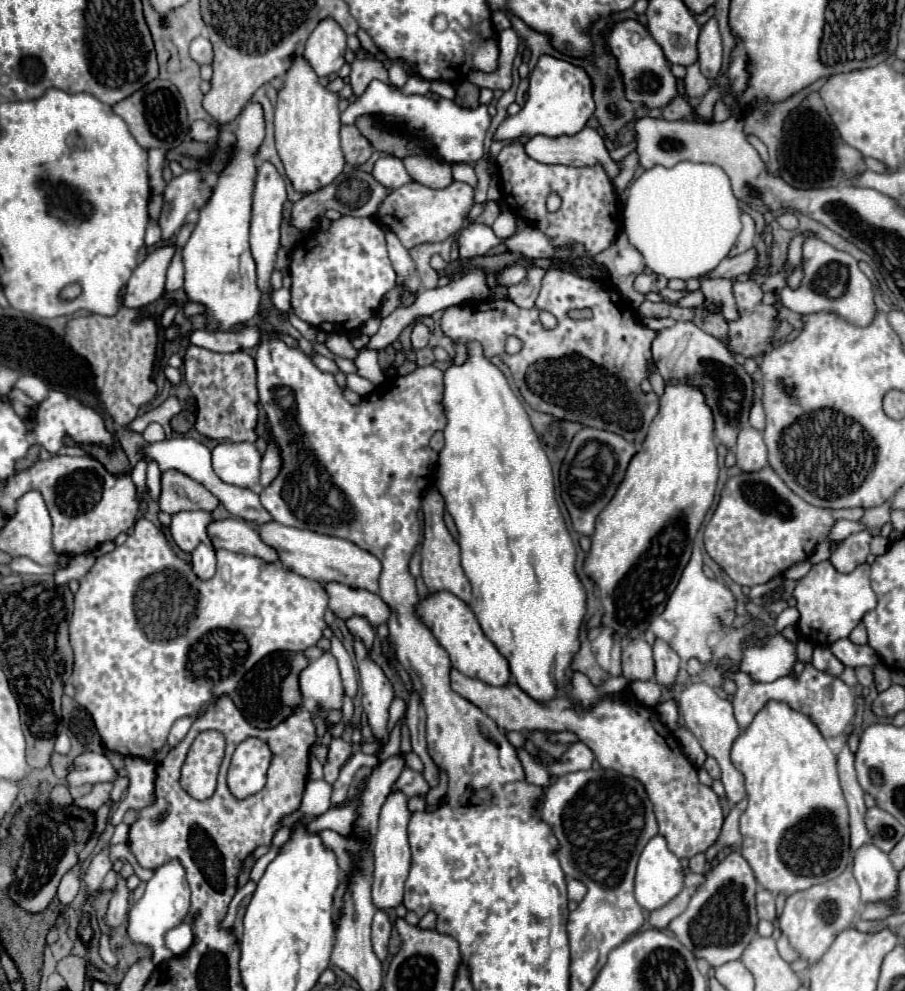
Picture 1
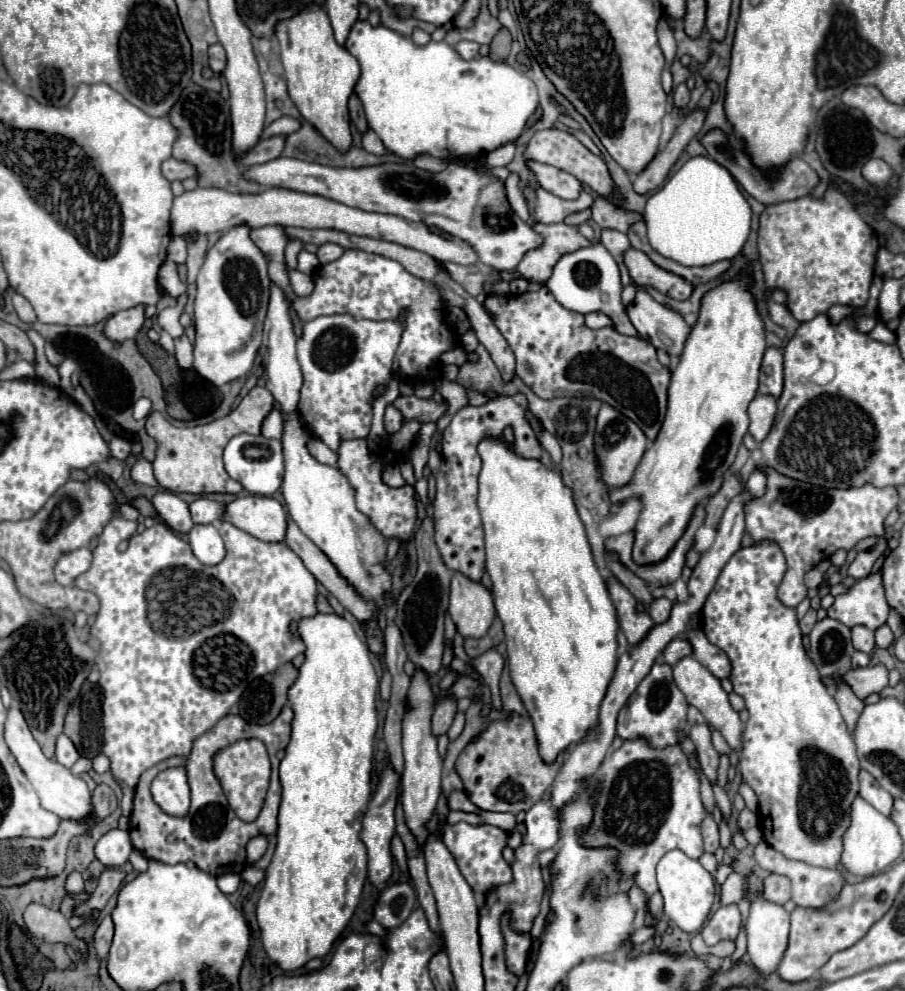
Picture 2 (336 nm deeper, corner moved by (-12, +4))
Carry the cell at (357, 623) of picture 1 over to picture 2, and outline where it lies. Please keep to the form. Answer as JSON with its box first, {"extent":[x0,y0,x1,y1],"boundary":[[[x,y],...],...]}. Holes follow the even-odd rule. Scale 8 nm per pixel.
{"extent":[75,521,317,787],"boundary":[[[227,521],[221,523],[221,535],[225,539],[227,555],[219,565],[207,567],[195,559],[187,541],[177,537],[165,523],[157,523],[151,529],[145,529],[143,533],[133,535],[129,539],[127,551],[123,551],[123,553],[119,553],[117,549],[107,549],[103,543],[99,543],[97,549],[93,551],[91,569],[87,573],[83,573],[83,577],[79,577],[75,583],[79,589],[95,593],[101,601],[101,609],[97,613],[93,627],[91,627],[91,633],[93,633],[93,637],[97,637],[101,641],[95,661],[97,661],[97,669],[101,673],[99,685],[105,695],[105,699],[103,699],[103,753],[111,761],[111,773],[115,773],[115,779],[129,787],[137,785],[137,779],[145,769],[165,761],[171,755],[187,755],[193,741],[199,735],[203,735],[205,731],[209,731],[211,727],[215,727],[215,723],[229,713],[229,709],[239,701],[241,693],[253,679],[275,671],[283,663],[289,663],[295,655],[303,653],[303,649],[305,649],[301,639],[293,639],[289,627],[293,621],[299,621],[301,617],[311,617],[317,613],[315,577],[309,573],[309,569],[303,565],[303,561],[285,543],[265,543],[261,539],[251,537],[249,533],[243,533],[241,529],[237,529],[235,525],[231,525]]]}

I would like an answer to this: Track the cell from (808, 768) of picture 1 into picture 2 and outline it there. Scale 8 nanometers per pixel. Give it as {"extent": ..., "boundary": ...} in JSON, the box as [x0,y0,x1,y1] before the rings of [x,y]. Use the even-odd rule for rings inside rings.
{"extent":[701,539,859,867],"boundary":[[[763,539],[741,547],[723,567],[701,609],[703,631],[707,639],[729,657],[733,691],[745,699],[749,711],[739,771],[759,799],[759,827],[765,841],[787,859],[815,867],[837,867],[843,851],[841,837],[849,825],[851,801],[859,793],[859,759],[841,711],[803,647],[803,633],[795,609],[785,607],[777,597],[785,571],[785,557],[775,541]]]}

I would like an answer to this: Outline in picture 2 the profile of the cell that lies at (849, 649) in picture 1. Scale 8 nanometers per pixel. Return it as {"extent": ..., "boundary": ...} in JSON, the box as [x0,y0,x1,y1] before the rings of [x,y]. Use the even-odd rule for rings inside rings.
{"extent":[853,625,875,653],"boundary":[[[857,625],[853,631],[853,647],[863,653],[871,653],[875,649],[875,633],[863,625]]]}

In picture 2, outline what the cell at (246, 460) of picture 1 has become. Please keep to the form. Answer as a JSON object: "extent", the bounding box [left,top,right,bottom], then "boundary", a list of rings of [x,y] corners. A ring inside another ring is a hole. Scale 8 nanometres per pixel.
{"extent":[223,433,283,495],"boundary":[[[247,433],[235,435],[223,453],[225,469],[227,473],[239,481],[249,493],[255,495],[273,495],[283,481],[283,447],[277,439],[265,439],[265,437],[253,437]]]}

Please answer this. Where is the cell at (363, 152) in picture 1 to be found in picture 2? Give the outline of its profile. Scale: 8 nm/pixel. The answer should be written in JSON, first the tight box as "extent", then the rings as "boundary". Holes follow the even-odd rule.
{"extent":[349,93,367,133],"boundary":[[[355,93],[349,97],[349,115],[351,115],[351,121],[355,123],[355,127],[359,129],[359,133],[365,133],[367,131],[367,121],[365,121],[363,105],[361,105],[361,101]]]}

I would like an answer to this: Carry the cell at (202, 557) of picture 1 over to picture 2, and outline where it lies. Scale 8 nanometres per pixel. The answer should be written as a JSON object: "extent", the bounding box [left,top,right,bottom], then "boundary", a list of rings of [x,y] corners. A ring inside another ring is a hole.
{"extent":[189,523,225,565],"boundary":[[[211,523],[207,525],[193,525],[189,531],[189,545],[193,555],[203,565],[217,565],[225,557],[225,545],[219,535],[219,529]]]}

